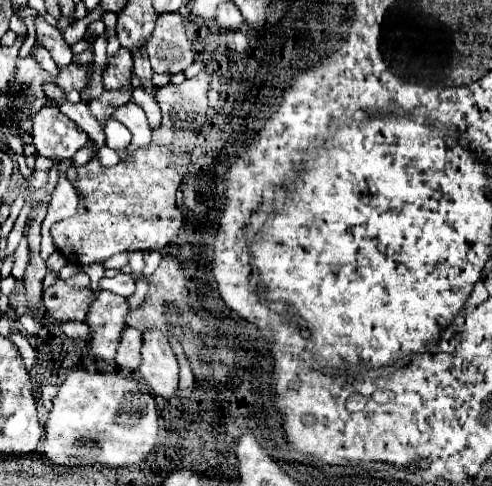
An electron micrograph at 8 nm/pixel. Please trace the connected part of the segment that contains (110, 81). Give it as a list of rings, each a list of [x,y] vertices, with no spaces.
[[[120,49],[114,59],[108,61],[108,69],[102,77],[104,89],[108,91],[130,91],[132,89],[132,75],[134,75],[134,61],[128,49]]]

